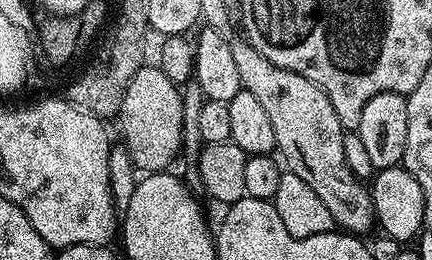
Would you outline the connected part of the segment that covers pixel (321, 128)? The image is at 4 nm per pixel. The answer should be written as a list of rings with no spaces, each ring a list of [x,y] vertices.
[[[241,36],[238,37],[229,38],[236,72],[240,75],[243,89],[252,91],[253,97],[264,106],[264,112],[267,113],[268,120],[272,123],[272,131],[276,131],[276,149],[279,154],[282,152],[281,160],[283,162],[286,160],[290,164],[287,165],[289,172],[300,175],[300,179],[304,179],[304,183],[308,183],[308,187],[312,187],[312,191],[320,195],[324,207],[332,211],[332,219],[339,230],[351,235],[366,235],[362,233],[368,232],[370,228],[373,230],[376,225],[374,203],[363,178],[357,177],[348,167],[348,159],[344,159],[346,133],[336,115],[336,107],[332,107],[326,92],[316,83],[312,83],[312,79],[304,79],[304,75],[296,71],[276,67],[276,63],[264,59],[264,55],[260,55],[260,51],[256,51],[256,47],[252,47],[249,41]]]

